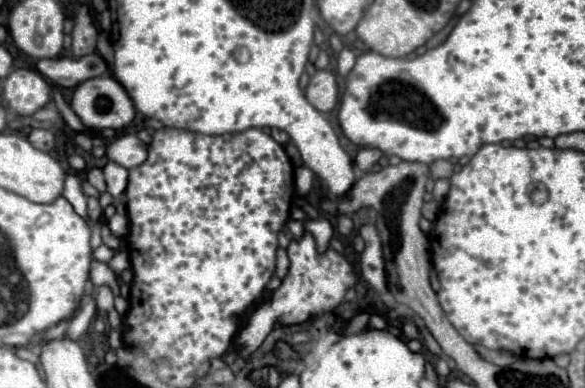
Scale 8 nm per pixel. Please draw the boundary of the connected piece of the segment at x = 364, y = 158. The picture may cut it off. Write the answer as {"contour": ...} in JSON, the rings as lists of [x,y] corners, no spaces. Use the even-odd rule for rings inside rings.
{"contour":[[[361,149],[357,153],[357,159],[355,159],[355,165],[361,169],[361,171],[369,171],[379,159],[381,159],[381,151],[379,149]]]}

